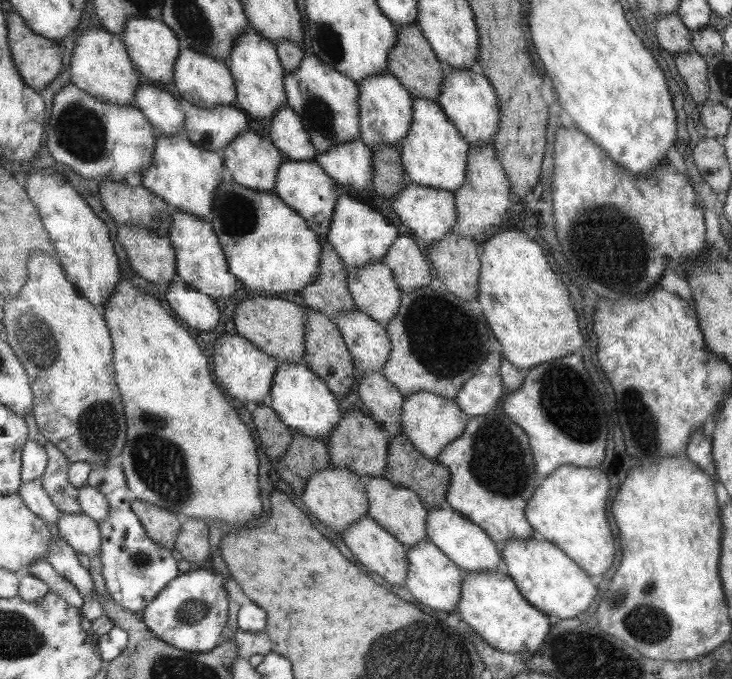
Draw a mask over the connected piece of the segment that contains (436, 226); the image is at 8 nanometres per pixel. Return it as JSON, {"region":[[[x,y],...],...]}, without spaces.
{"region":[[[407,181],[402,190],[393,199],[393,212],[399,217],[405,228],[408,228],[416,240],[422,244],[432,244],[447,233],[455,230],[457,212],[454,206],[454,194],[447,190],[436,190],[435,187],[421,187]]]}

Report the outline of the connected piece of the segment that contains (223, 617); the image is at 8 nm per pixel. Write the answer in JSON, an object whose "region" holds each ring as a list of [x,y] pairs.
{"region":[[[188,570],[179,573],[159,590],[159,593],[139,617],[147,628],[169,646],[187,652],[209,652],[222,640],[223,628],[227,622],[227,592],[223,578],[207,570]]]}

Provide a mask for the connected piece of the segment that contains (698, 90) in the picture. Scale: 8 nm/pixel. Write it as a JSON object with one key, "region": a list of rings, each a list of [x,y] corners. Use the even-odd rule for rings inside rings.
{"region":[[[696,51],[677,53],[675,66],[677,66],[677,70],[679,70],[677,74],[683,78],[693,102],[696,102],[698,106],[703,104],[709,94],[707,66],[704,57]]]}

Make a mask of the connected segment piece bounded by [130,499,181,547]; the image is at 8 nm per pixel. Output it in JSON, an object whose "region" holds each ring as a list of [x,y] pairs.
{"region":[[[136,499],[131,502],[130,507],[141,520],[142,526],[146,529],[146,534],[155,543],[171,547],[181,525],[179,516],[171,514],[169,510],[163,510],[159,506],[153,506],[149,502]]]}

